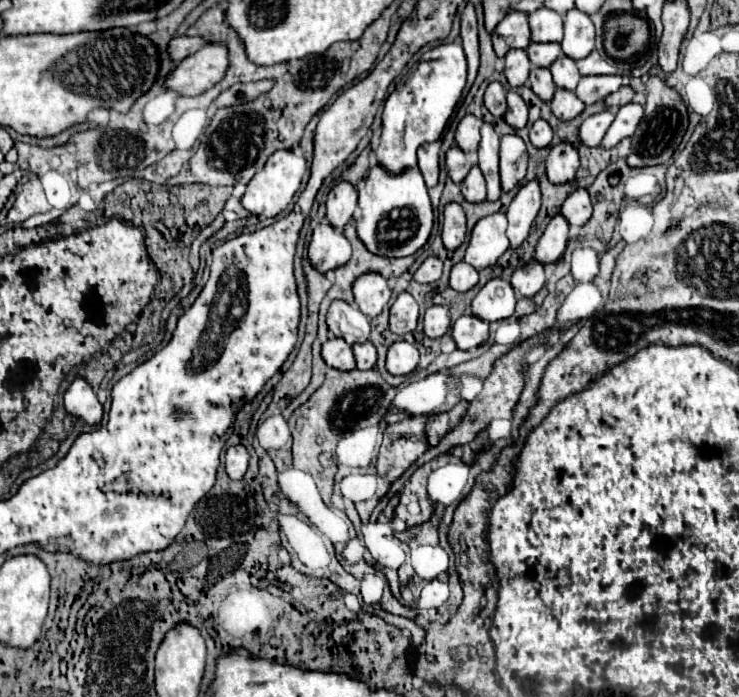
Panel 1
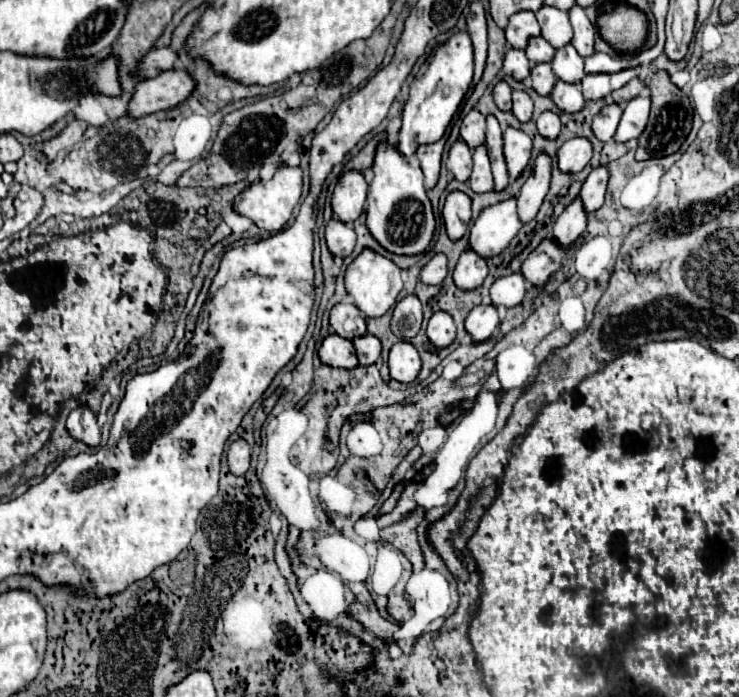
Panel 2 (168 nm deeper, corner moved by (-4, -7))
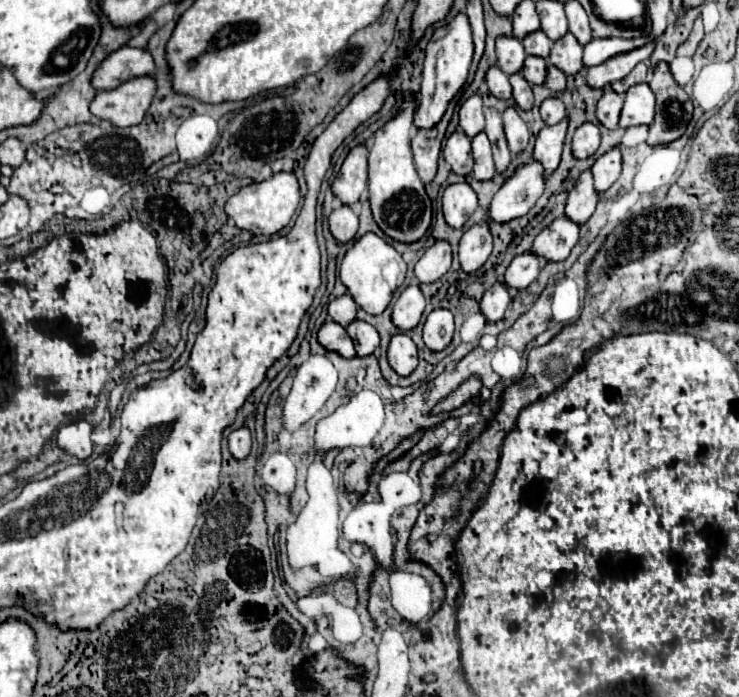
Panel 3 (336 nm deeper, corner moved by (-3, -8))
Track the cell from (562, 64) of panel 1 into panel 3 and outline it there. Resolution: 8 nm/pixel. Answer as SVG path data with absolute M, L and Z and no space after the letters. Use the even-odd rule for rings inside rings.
M566 33L558 41L554 41L550 51L550 63L562 69L566 75L578 73L582 65L582 45L572 33Z

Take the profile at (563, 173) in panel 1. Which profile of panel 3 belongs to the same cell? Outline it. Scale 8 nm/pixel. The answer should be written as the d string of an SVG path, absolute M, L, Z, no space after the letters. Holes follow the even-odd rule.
M584 123L576 129L572 139L572 151L578 159L586 159L596 153L600 145L600 129L594 123Z

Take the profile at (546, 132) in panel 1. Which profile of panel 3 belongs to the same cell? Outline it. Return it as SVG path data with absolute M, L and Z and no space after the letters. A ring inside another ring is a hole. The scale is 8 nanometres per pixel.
M548 97L542 101L540 105L540 115L542 119L548 123L548 125L554 125L554 123L560 123L566 115L566 107L562 103L562 99L558 97Z

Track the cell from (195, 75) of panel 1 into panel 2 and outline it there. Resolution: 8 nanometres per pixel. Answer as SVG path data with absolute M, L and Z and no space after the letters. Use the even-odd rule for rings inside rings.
M167 70L155 78L137 84L135 98L129 104L131 116L139 118L145 114L171 110L183 104L195 90L197 82L187 70Z

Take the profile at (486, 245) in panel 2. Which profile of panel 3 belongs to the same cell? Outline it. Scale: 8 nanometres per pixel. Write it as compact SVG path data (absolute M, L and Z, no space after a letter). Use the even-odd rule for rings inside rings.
M532 159L530 163L520 165L494 195L490 205L492 219L504 223L520 215L526 215L530 207L538 201L538 197L544 193L544 185L546 177L544 165L540 161Z

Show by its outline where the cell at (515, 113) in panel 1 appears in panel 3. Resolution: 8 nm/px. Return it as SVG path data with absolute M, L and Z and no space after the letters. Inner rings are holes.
M522 73L510 75L510 83L512 83L512 89L514 89L514 101L516 101L516 105L520 109L524 109L524 111L532 109L532 103L534 103L532 85L522 77Z

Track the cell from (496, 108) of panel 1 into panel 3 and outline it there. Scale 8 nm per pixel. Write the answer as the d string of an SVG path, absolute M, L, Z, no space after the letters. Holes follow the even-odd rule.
M496 65L488 69L486 85L488 85L488 91L498 99L510 99L512 97L512 87L510 87L508 75L502 73L502 69L498 69Z

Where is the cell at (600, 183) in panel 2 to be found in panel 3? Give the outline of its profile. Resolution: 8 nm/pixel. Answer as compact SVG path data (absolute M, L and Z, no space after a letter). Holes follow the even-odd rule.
M612 147L604 155L600 155L592 165L596 191L604 193L620 177L620 171L622 171L622 153L620 147Z

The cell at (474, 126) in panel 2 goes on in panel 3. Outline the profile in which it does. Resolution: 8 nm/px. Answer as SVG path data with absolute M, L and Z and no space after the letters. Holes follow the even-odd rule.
M476 93L468 97L462 107L460 107L460 129L468 135L474 137L480 131L484 131L484 113L482 113L482 97Z

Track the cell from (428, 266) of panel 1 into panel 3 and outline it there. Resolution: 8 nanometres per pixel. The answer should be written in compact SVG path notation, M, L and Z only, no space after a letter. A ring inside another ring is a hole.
M436 241L416 263L416 277L420 283L438 281L452 265L452 247L448 241Z

